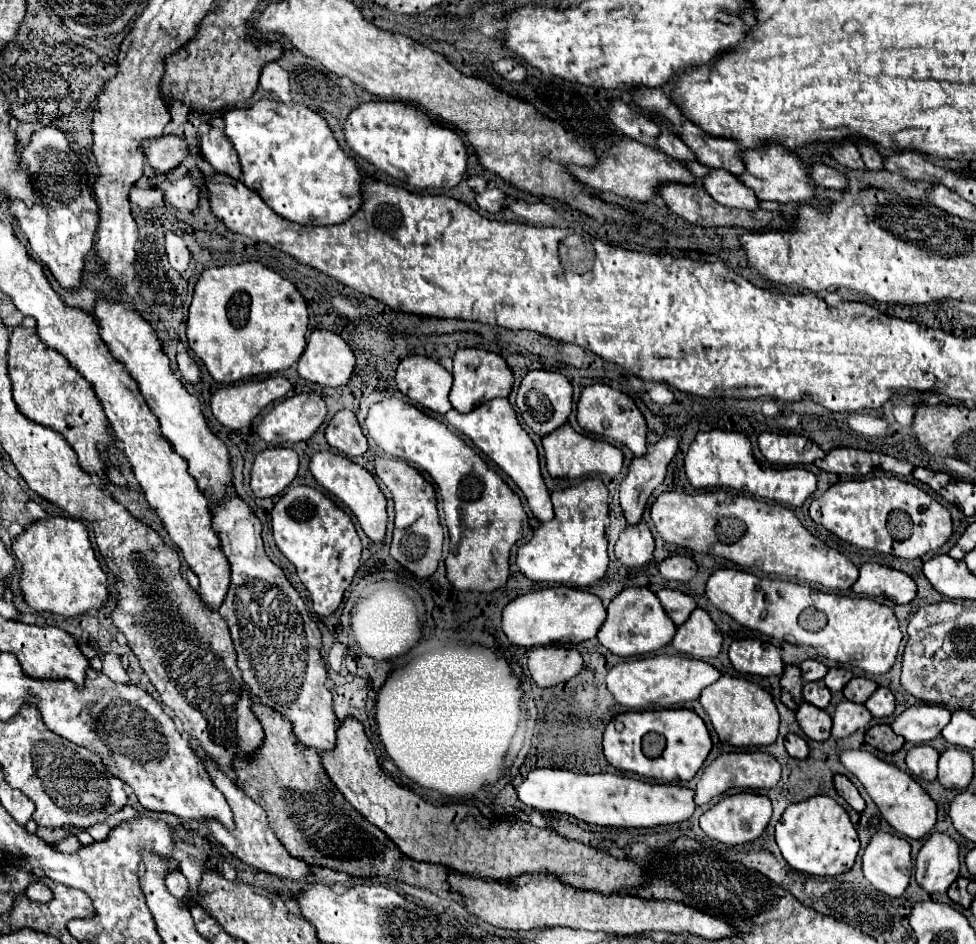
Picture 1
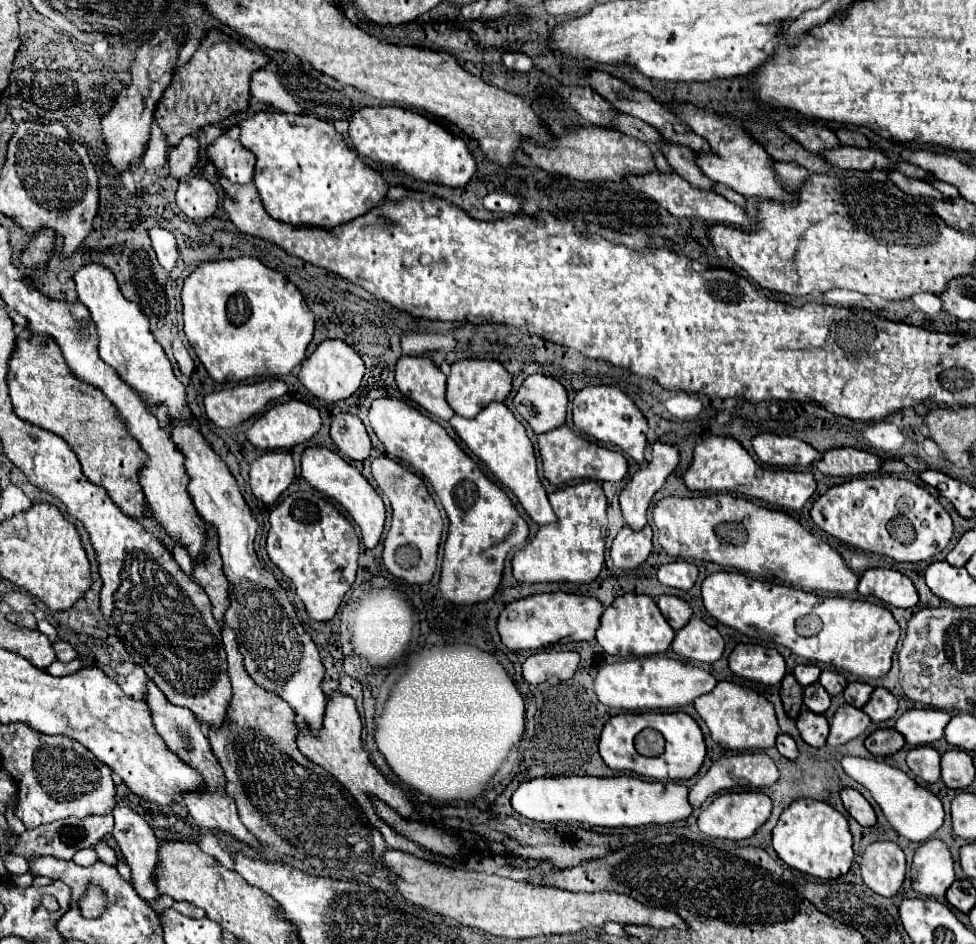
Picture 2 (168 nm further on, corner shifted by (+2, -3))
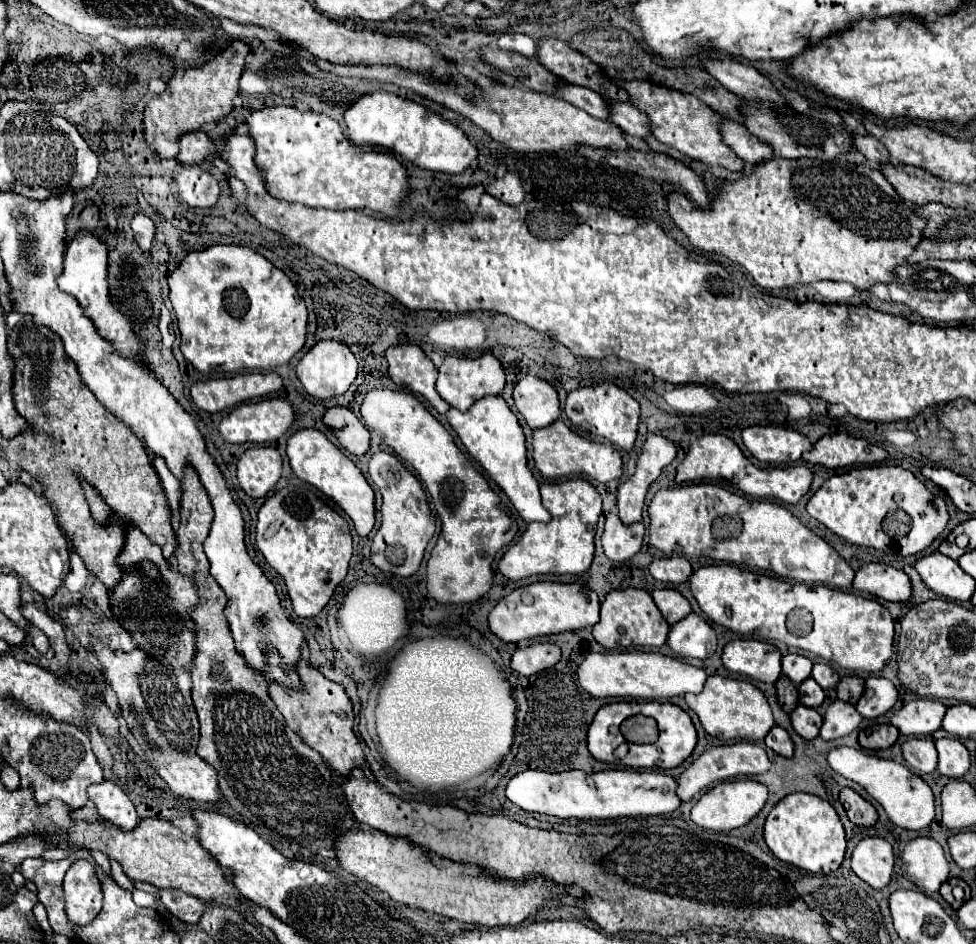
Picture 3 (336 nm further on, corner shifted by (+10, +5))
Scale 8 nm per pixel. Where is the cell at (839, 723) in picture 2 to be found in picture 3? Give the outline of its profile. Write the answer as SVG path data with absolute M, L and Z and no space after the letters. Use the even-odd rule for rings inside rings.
M836 699L824 713L824 723L820 727L820 737L826 739L826 741L844 737L850 731L854 731L860 721L862 721L862 715L856 711L854 705Z

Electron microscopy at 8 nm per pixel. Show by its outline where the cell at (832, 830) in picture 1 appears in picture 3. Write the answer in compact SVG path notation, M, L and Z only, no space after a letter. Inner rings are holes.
M810 793L786 795L766 817L764 839L770 851L790 865L806 869L810 873L832 873L842 865L846 851L844 827L834 807Z

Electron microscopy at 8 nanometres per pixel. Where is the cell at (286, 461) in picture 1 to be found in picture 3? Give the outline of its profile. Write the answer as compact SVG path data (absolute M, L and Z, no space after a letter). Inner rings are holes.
M252 447L236 463L236 475L246 495L260 499L278 483L282 475L282 457L274 447Z

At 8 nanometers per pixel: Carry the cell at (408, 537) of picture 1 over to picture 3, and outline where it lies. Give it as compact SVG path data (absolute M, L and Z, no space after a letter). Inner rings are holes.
M378 451L370 457L368 473L382 493L382 525L372 539L372 563L398 577L410 577L420 569L428 541L436 531L434 517L430 513L428 497L416 479L416 475L404 467L394 455Z

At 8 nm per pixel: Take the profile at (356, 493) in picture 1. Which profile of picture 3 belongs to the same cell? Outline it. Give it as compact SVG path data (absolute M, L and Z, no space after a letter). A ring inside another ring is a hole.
M300 429L288 439L288 459L290 467L302 481L314 485L324 495L334 499L346 515L354 521L354 527L360 537L366 537L374 527L374 491L368 485L362 471L344 455L340 449L316 429Z

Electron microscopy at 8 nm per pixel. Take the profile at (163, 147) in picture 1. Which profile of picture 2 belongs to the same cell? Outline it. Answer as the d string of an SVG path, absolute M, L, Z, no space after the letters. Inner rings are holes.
M186 135L176 147L170 149L170 175L176 179L186 177L192 167L198 163L200 157L200 143Z

